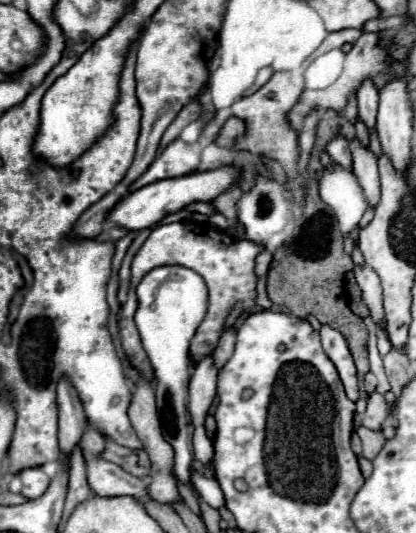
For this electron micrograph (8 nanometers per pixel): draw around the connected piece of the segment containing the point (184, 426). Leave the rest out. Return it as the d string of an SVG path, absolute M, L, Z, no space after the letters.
M164 265L152 269L138 285L138 311L136 327L144 351L156 373L156 403L164 431L164 439L174 447L174 471L182 483L190 481L192 451L192 421L188 413L188 379L190 361L188 347L198 325L202 323L208 307L208 289L198 273L178 265Z

